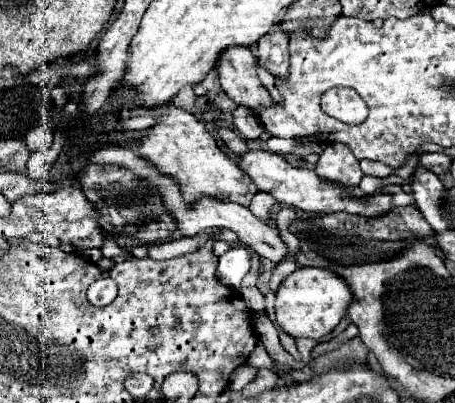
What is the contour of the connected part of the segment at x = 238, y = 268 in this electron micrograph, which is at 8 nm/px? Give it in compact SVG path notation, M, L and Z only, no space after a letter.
M239 245L219 257L217 279L219 279L219 283L223 283L231 289L239 289L241 279L249 273L249 267L251 267L249 249L245 249L245 245Z

